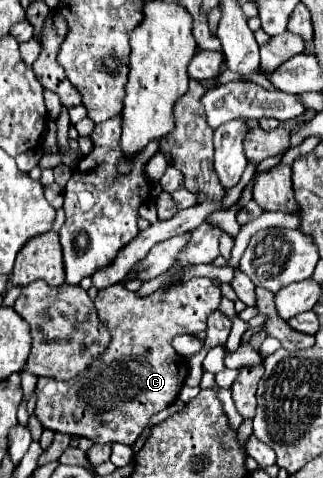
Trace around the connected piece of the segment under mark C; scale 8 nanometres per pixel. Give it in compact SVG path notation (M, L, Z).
M197 277L139 297L135 291L129 291L125 283L127 279L99 289L95 297L99 317L113 333L107 353L95 359L91 369L75 377L75 381L37 379L35 417L45 429L91 437L95 443L119 441L131 445L149 425L151 417L177 399L189 371L189 361L173 349L171 341L183 333L205 331L207 315L219 307L221 289L211 279Z

